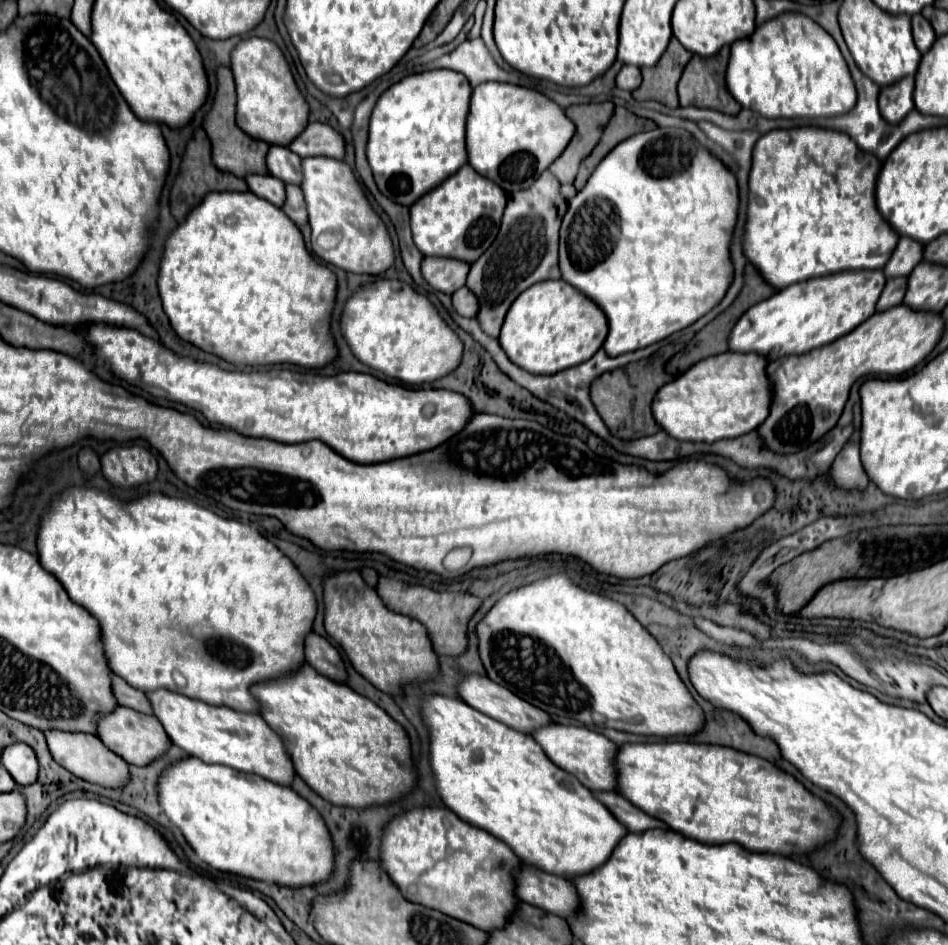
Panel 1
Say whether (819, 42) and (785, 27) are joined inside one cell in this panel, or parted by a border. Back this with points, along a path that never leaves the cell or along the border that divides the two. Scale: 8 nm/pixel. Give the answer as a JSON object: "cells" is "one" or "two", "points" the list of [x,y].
{"cells":"one","points":[[807,23]]}

